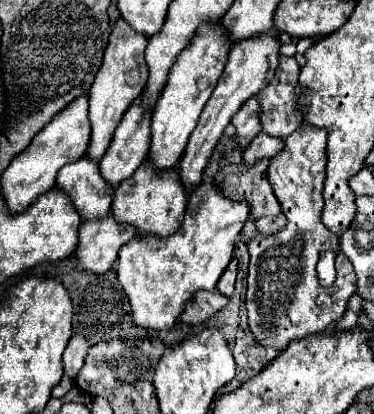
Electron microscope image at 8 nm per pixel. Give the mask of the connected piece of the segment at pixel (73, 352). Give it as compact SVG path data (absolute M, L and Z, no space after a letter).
M73 334L73 338L69 340L69 344L65 348L65 354L63 354L65 374L77 376L77 372L83 368L83 360L87 356L87 350L89 350L87 338L81 334Z

